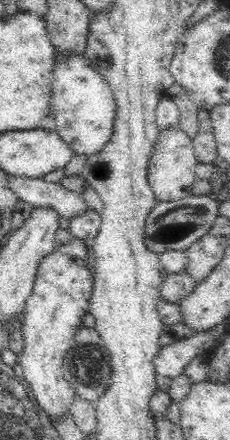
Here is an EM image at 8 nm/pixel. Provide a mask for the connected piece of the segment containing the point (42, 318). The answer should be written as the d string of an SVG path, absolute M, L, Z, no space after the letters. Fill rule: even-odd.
M73 238L70 242L56 246L47 257L41 259L34 281L33 291L27 298L23 311L22 338L24 348L18 356L18 363L23 369L24 380L29 384L36 403L49 416L57 421L60 416L70 411L76 392L70 387L63 373L63 362L68 349L73 347L73 340L78 329L89 322L89 308L94 278L87 268L87 248L92 242Z

